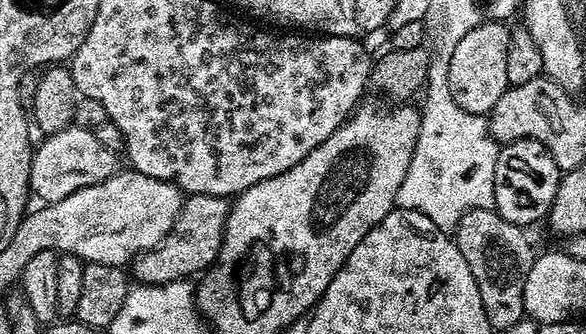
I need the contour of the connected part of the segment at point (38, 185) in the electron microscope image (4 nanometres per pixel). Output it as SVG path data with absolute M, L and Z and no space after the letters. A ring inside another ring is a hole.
M72 124L61 132L46 135L42 141L40 146L38 143L34 147L31 156L31 188L40 203L65 200L65 196L73 196L73 192L89 188L89 184L97 184L116 173L117 156L97 140L93 130Z

